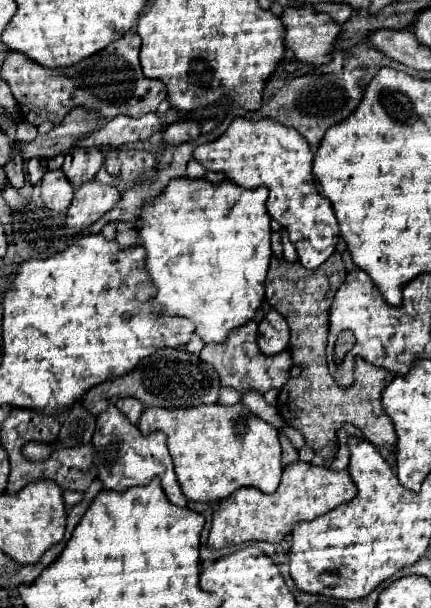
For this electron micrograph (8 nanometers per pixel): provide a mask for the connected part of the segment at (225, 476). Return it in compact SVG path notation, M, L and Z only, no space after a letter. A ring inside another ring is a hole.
M204 404L188 410L146 408L138 428L142 434L160 430L168 436L176 478L182 494L192 502L222 502L244 486L272 494L280 484L282 448L278 430L262 418L252 416L244 406Z

